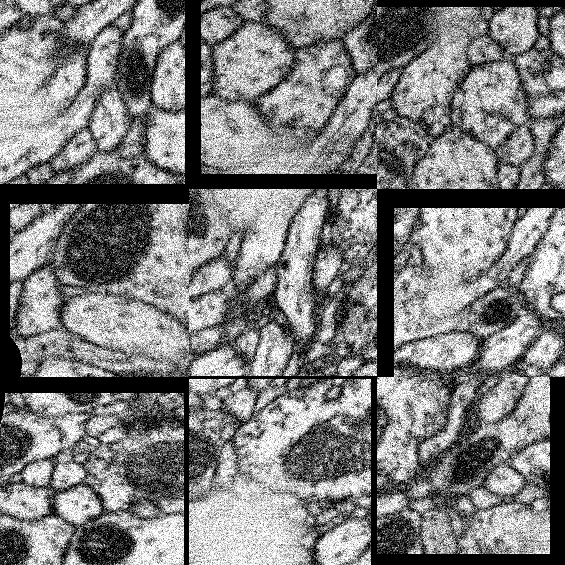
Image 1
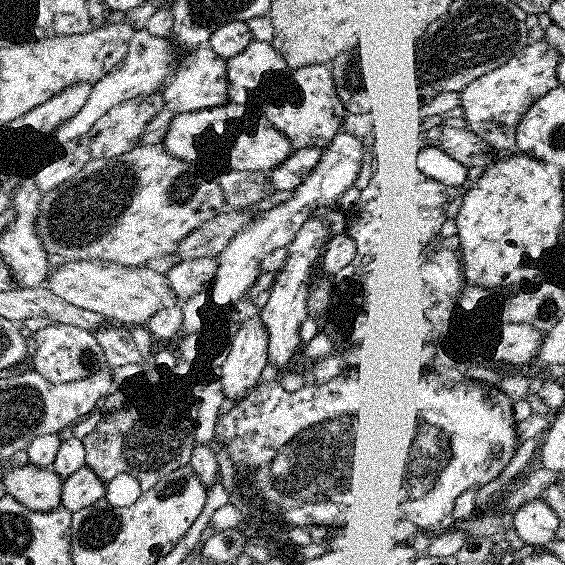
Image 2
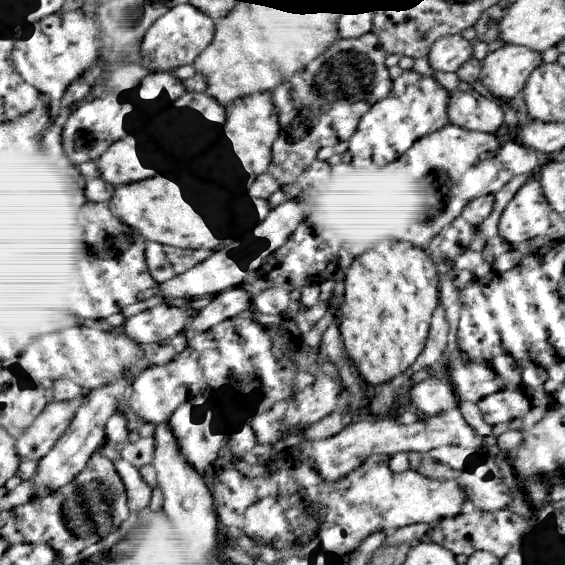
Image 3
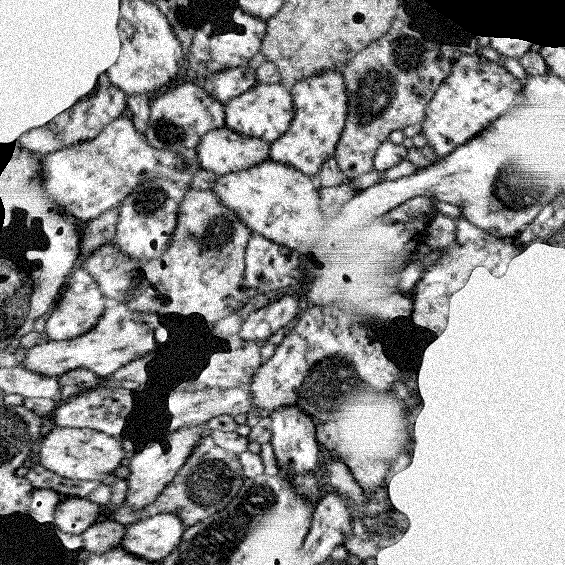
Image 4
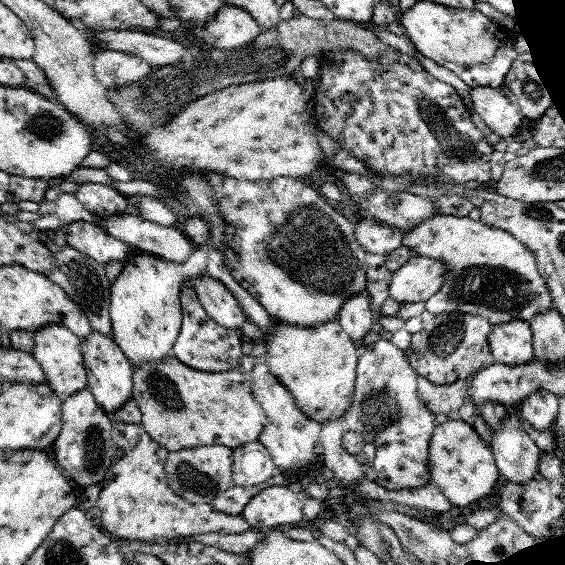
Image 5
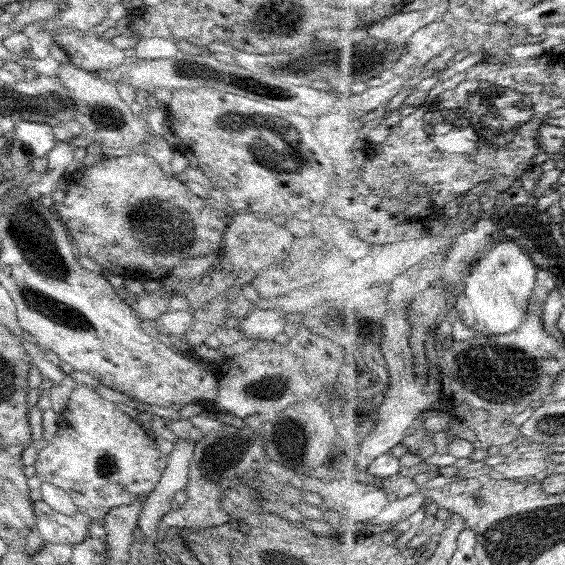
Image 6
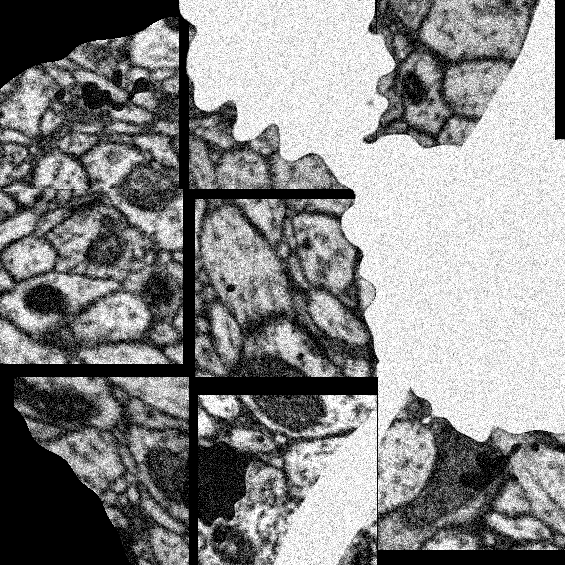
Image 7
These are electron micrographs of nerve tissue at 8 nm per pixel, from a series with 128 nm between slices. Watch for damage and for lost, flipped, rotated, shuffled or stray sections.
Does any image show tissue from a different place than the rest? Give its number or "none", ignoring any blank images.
6

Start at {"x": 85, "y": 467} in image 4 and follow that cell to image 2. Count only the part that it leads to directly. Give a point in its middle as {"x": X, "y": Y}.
{"x": 68, "y": 352}

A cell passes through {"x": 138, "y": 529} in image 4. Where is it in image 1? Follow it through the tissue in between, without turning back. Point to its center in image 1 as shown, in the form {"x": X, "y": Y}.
{"x": 78, "y": 505}

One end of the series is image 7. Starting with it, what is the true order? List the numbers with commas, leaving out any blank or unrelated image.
7, 5, 4, 3, 2, 1

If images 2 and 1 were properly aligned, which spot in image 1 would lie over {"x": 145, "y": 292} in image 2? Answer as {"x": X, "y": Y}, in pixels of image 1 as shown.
{"x": 184, "y": 336}

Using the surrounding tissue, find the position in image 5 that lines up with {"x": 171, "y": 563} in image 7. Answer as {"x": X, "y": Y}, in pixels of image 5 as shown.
{"x": 494, "y": 88}

